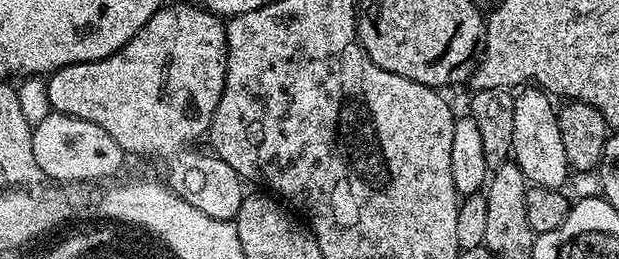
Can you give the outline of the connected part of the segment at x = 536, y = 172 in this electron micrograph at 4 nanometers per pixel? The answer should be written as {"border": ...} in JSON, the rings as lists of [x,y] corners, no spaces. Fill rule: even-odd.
{"border":[[[524,88],[515,95],[511,157],[531,185],[559,190],[569,181],[570,167],[566,148],[562,148],[562,132],[556,119],[558,110],[555,105],[552,107],[551,101],[553,99],[539,88]]]}

